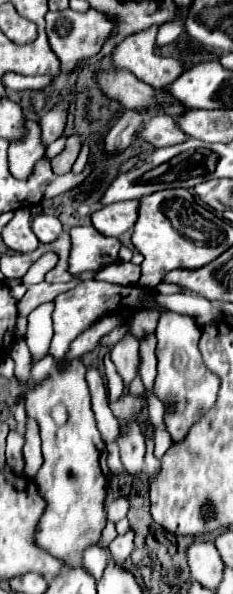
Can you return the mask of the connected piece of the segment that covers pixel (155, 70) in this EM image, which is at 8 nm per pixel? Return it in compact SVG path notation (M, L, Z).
M152 25L147 31L128 35L110 53L110 61L116 69L134 73L144 83L150 83L150 87L164 87L184 71L178 59L156 57L154 43L158 28L157 25Z

